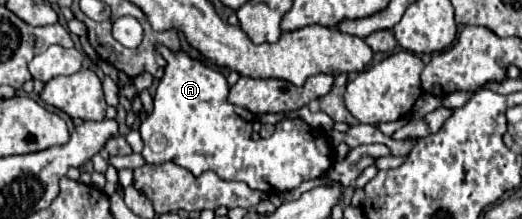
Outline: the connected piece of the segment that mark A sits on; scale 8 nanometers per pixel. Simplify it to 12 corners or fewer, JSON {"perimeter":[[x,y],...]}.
{"perimeter":[[167,61],[141,123],[147,163],[265,193],[323,177],[335,149],[303,119],[253,140],[227,79]]}

